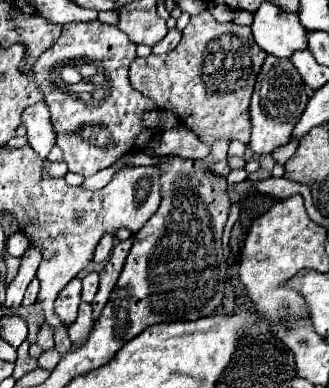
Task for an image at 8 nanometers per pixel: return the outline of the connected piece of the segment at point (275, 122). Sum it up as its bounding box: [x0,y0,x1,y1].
[249,56,309,154]

